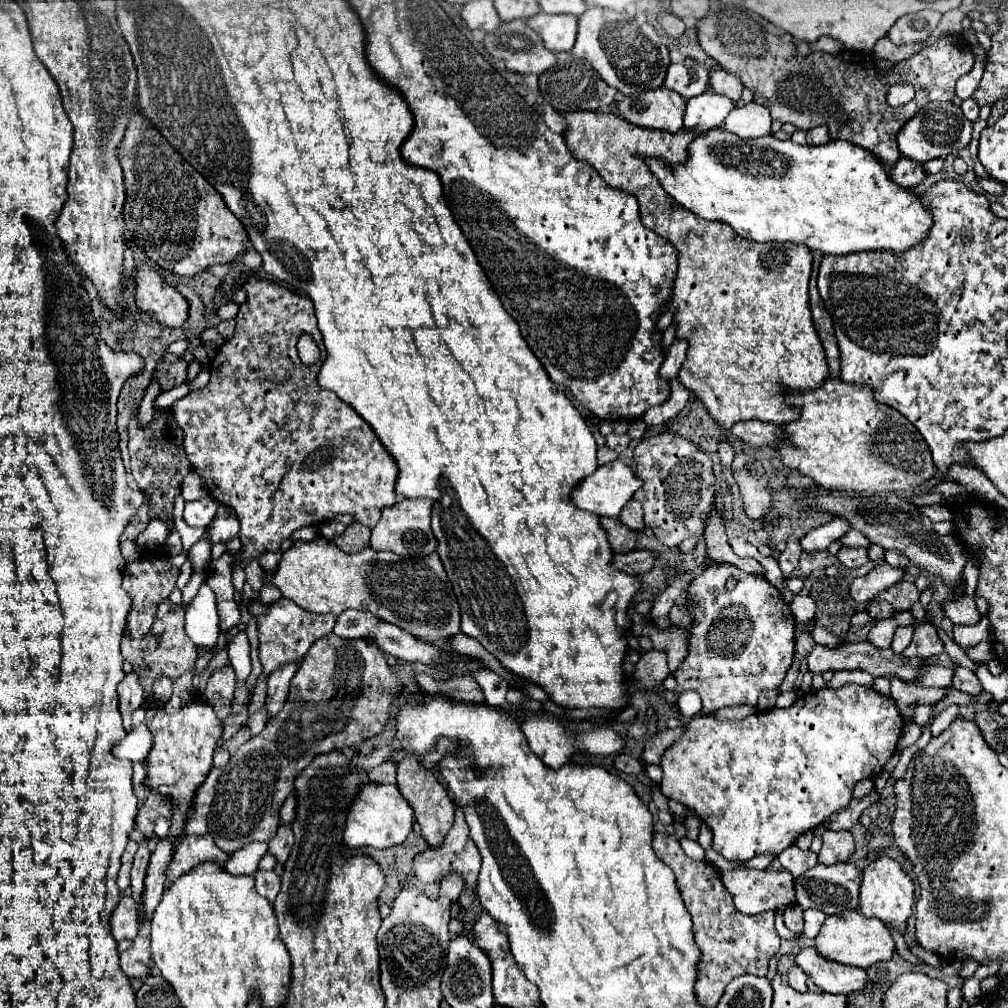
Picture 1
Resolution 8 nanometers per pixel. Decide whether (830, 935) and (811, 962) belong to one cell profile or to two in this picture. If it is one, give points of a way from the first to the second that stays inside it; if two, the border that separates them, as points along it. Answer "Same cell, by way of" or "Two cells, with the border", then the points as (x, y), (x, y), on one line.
Two cells, with the border (814, 947), (816, 949), (816, 952), (821, 957), (824, 957), (825, 959), (831, 961), (836, 961), (836, 964), (850, 965), (856, 968), (866, 970)

